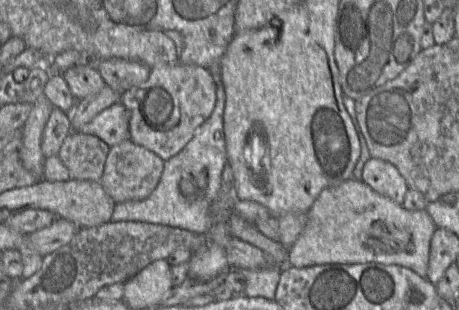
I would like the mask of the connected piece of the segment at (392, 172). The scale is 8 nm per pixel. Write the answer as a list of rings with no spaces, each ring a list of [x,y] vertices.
[[[370,158],[363,167],[363,182],[375,192],[402,205],[408,185],[398,169],[391,163]]]

